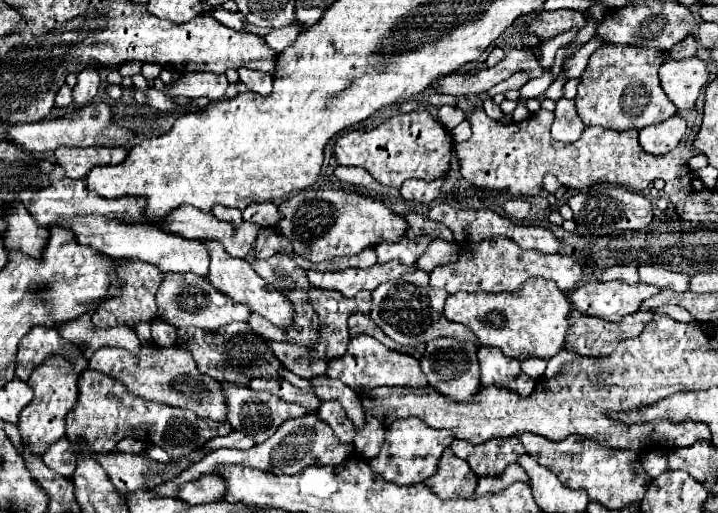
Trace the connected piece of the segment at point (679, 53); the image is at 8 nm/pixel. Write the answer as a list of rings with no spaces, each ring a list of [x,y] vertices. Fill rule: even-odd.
[[[692,35],[686,41],[680,41],[678,45],[674,45],[674,49],[670,49],[672,59],[682,59],[690,55],[696,55],[696,39]]]

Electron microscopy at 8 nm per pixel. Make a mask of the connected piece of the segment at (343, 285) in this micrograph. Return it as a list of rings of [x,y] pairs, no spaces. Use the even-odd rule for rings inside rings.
[[[390,261],[390,263],[374,265],[368,269],[344,269],[336,273],[306,271],[306,277],[312,287],[334,289],[346,297],[354,297],[358,291],[374,291],[380,283],[398,279],[400,275],[408,271],[412,271],[412,267],[402,265],[402,261]]]

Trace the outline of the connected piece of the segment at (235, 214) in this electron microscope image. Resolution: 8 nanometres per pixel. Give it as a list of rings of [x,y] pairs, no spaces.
[[[214,205],[212,209],[212,215],[222,219],[222,221],[228,221],[228,223],[242,223],[242,211],[240,209],[232,209],[232,207],[222,207],[222,205]]]

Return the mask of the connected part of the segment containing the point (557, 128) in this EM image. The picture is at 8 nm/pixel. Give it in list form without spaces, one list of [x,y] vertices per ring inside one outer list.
[[[562,98],[556,102],[555,119],[551,127],[552,138],[556,141],[571,143],[577,141],[585,125],[579,118],[575,101]]]

